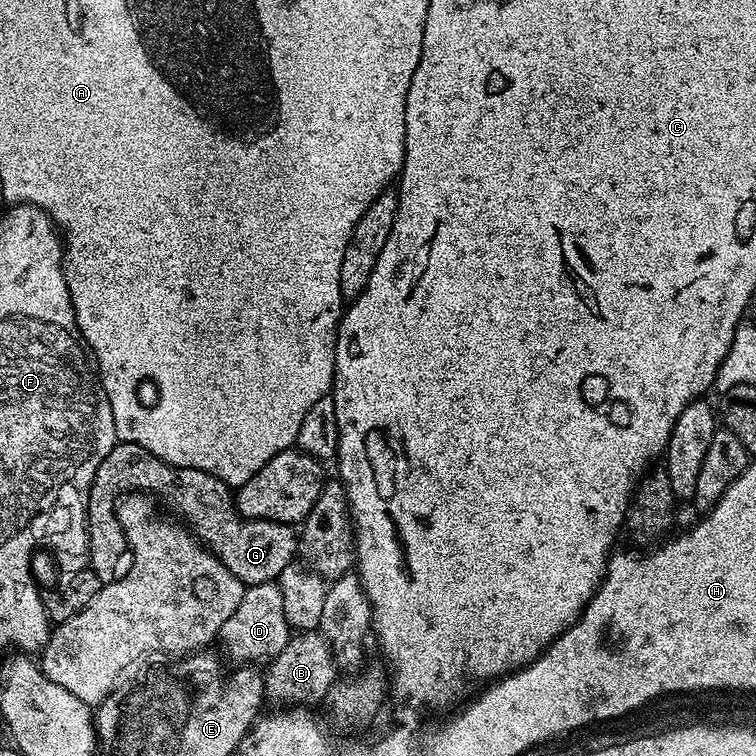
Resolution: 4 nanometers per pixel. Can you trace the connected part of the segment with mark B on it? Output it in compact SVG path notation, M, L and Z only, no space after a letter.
M304 630L293 635L280 653L273 656L264 676L264 690L269 701L288 700L292 706L312 706L315 700L333 691L338 679L336 661L328 641L316 630Z

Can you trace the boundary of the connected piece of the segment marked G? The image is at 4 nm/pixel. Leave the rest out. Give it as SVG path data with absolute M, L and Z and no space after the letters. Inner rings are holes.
M118 442L110 454L102 458L88 495L88 514L94 514L96 536L86 536L86 558L94 558L90 567L94 574L98 574L101 585L122 578L132 565L132 562L120 562L118 558L122 542L128 542L128 539L124 530L118 530L120 523L116 517L116 501L125 493L164 489L169 506L177 512L175 515L188 531L246 586L279 581L282 570L297 559L298 532L293 525L273 520L247 520L236 509L233 489L214 478L214 474L206 474L206 470L175 468L142 446ZM102 550L108 550L104 558Z

